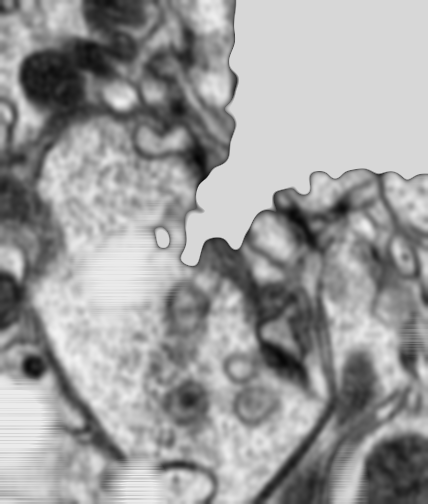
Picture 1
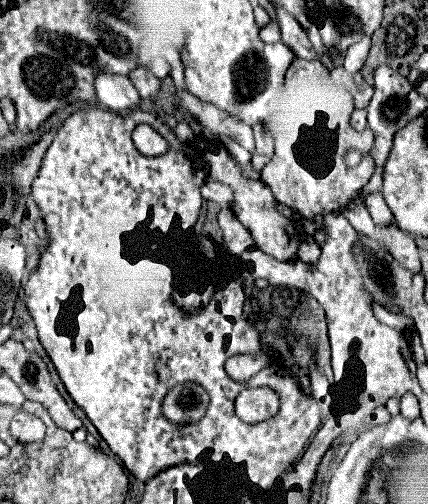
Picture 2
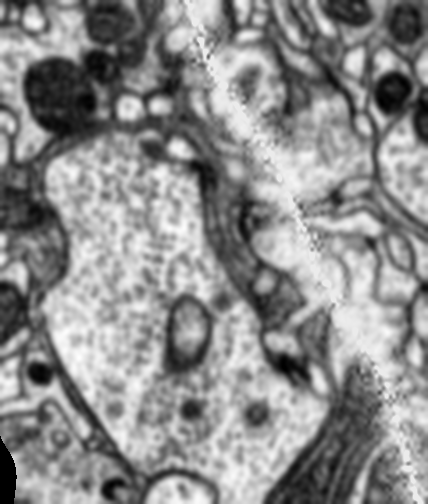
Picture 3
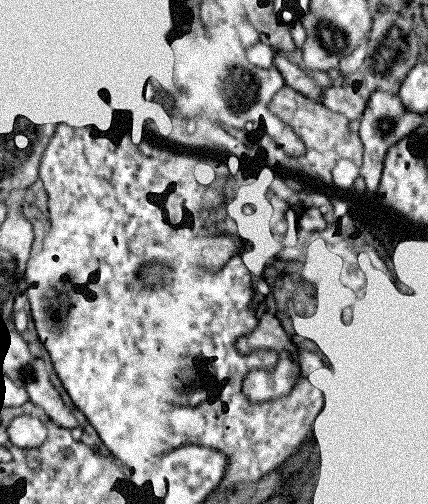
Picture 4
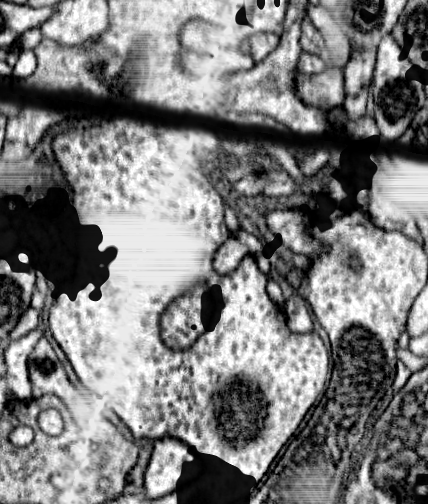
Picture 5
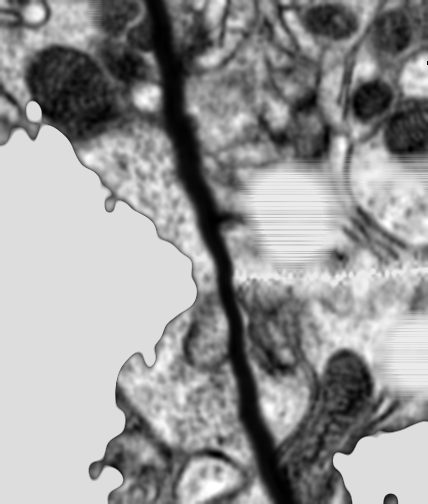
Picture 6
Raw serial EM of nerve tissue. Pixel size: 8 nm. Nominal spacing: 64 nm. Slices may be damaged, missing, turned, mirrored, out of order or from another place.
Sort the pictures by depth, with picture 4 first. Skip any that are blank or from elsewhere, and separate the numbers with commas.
4, 2, 1, 3, 6, 5

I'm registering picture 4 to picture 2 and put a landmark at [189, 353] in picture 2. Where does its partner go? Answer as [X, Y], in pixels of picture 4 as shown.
[196, 325]

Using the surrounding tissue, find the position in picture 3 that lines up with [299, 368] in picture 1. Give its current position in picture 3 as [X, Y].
[302, 376]

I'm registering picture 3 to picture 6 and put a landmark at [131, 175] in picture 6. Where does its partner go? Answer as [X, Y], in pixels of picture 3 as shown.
[112, 191]

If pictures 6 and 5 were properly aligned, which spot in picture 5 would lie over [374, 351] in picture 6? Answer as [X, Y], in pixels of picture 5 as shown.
[386, 323]

